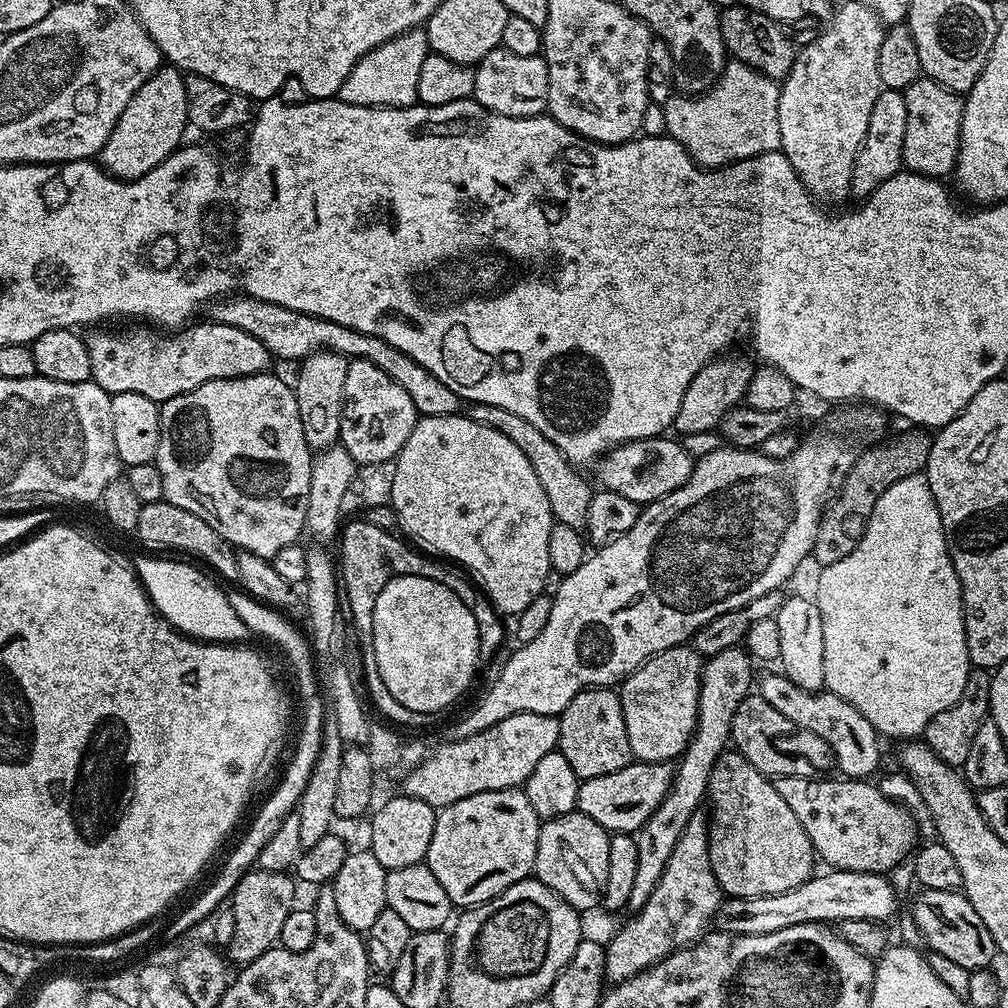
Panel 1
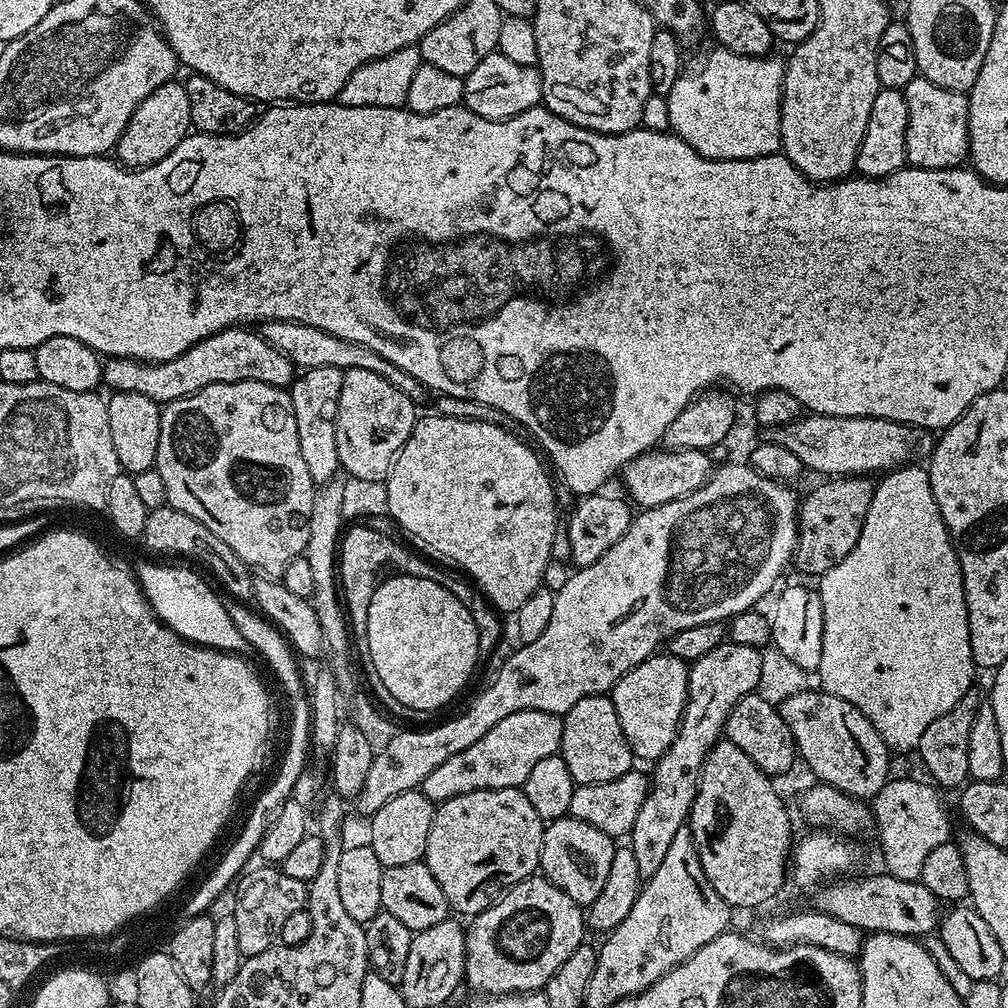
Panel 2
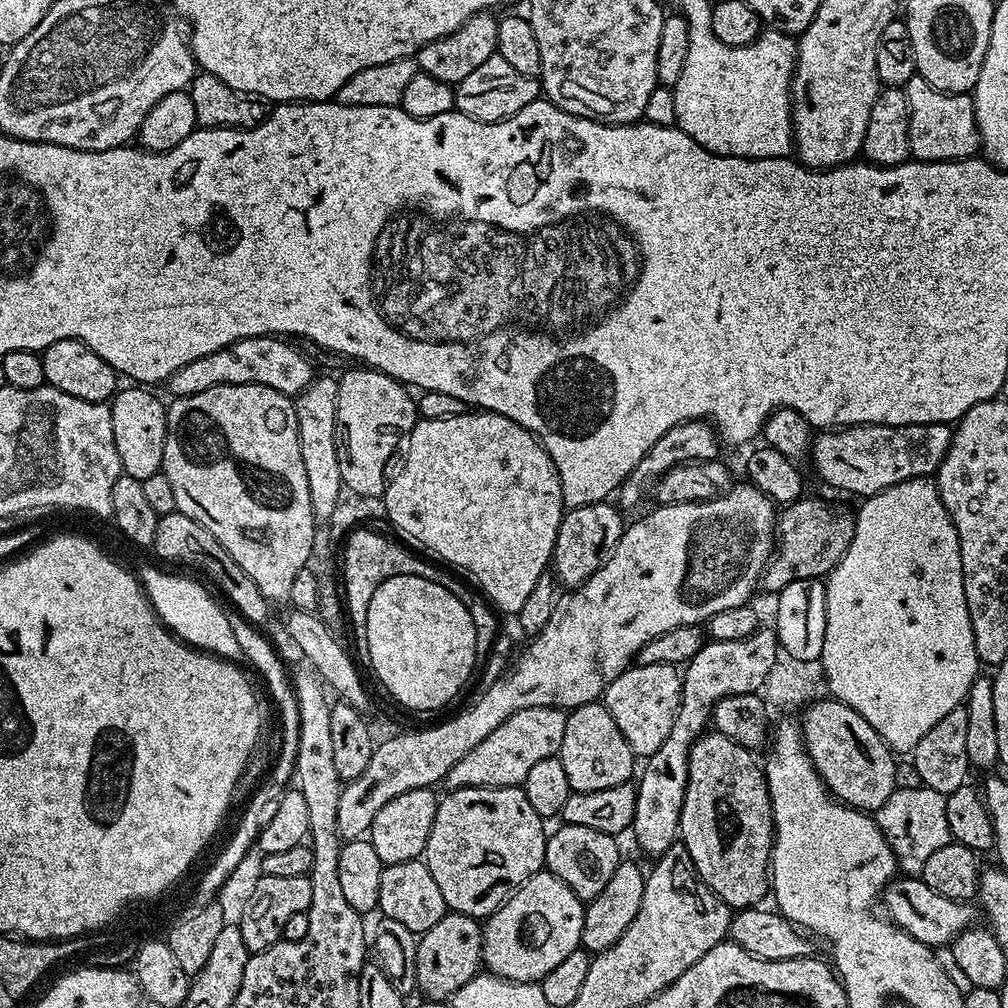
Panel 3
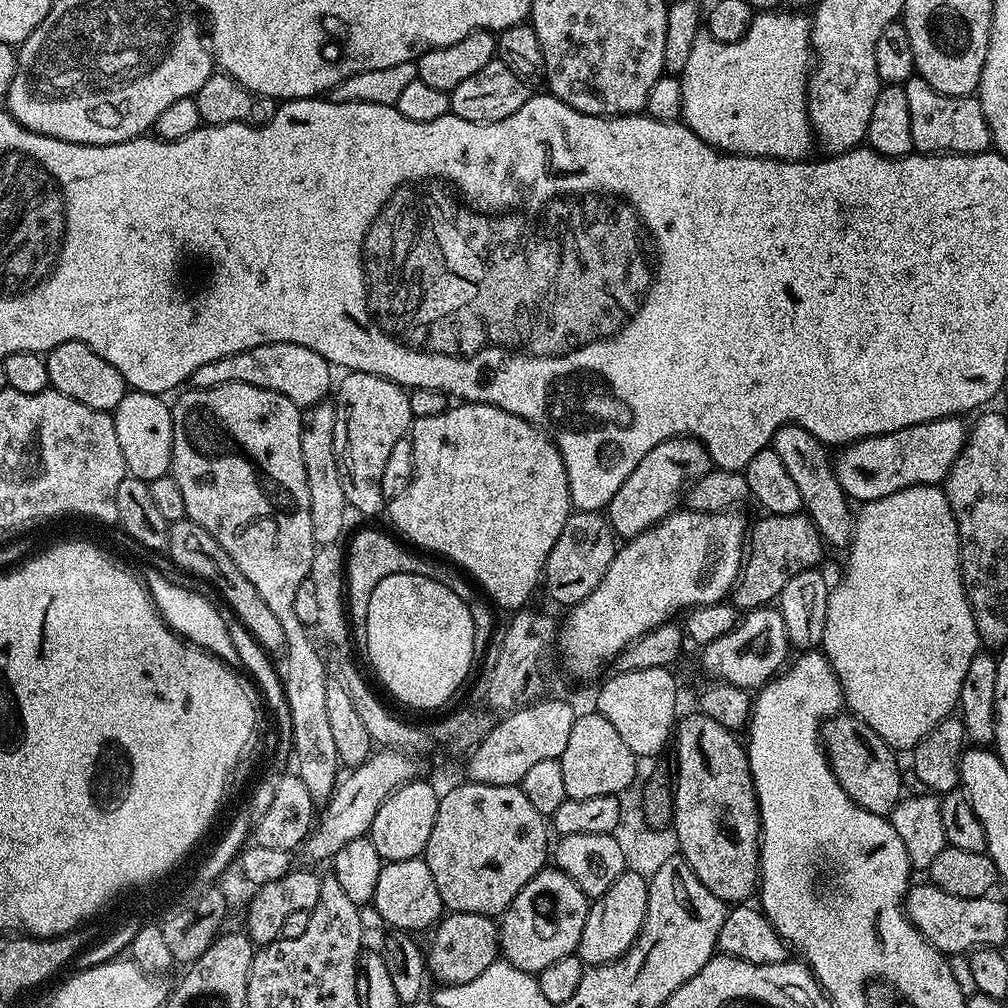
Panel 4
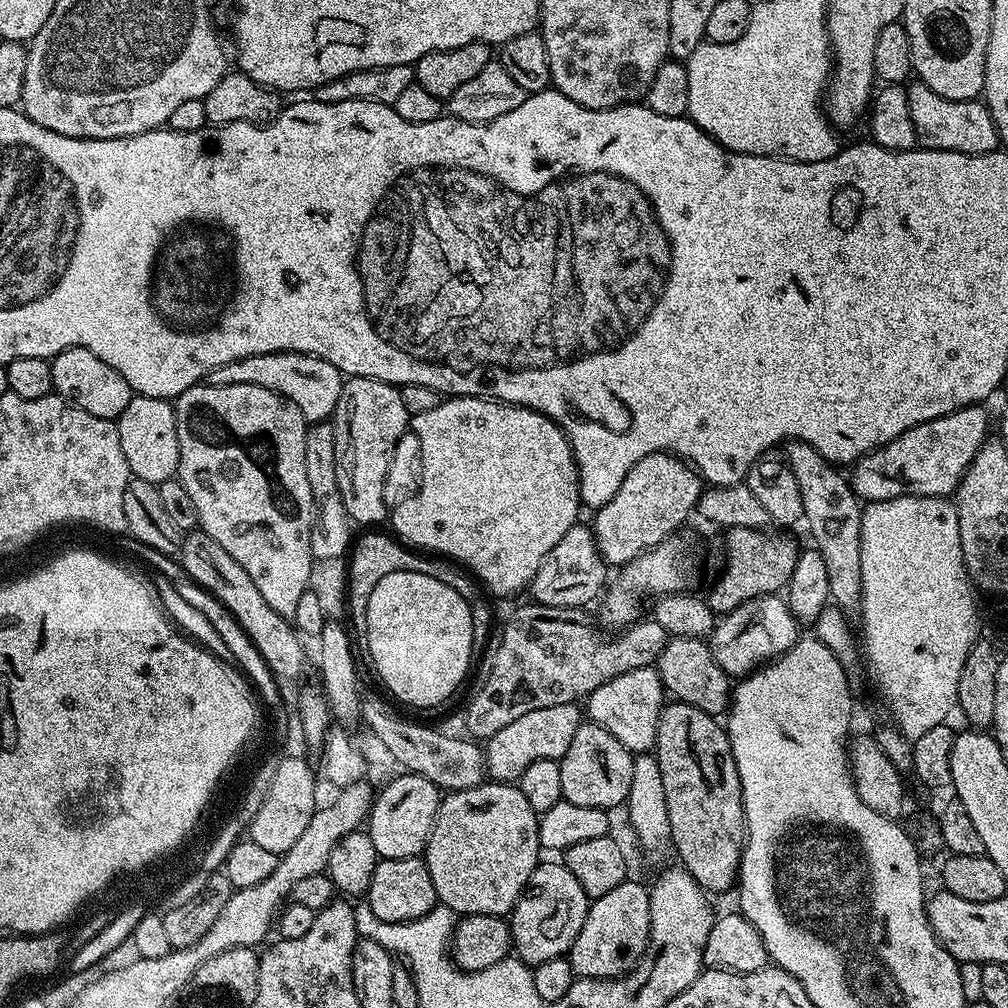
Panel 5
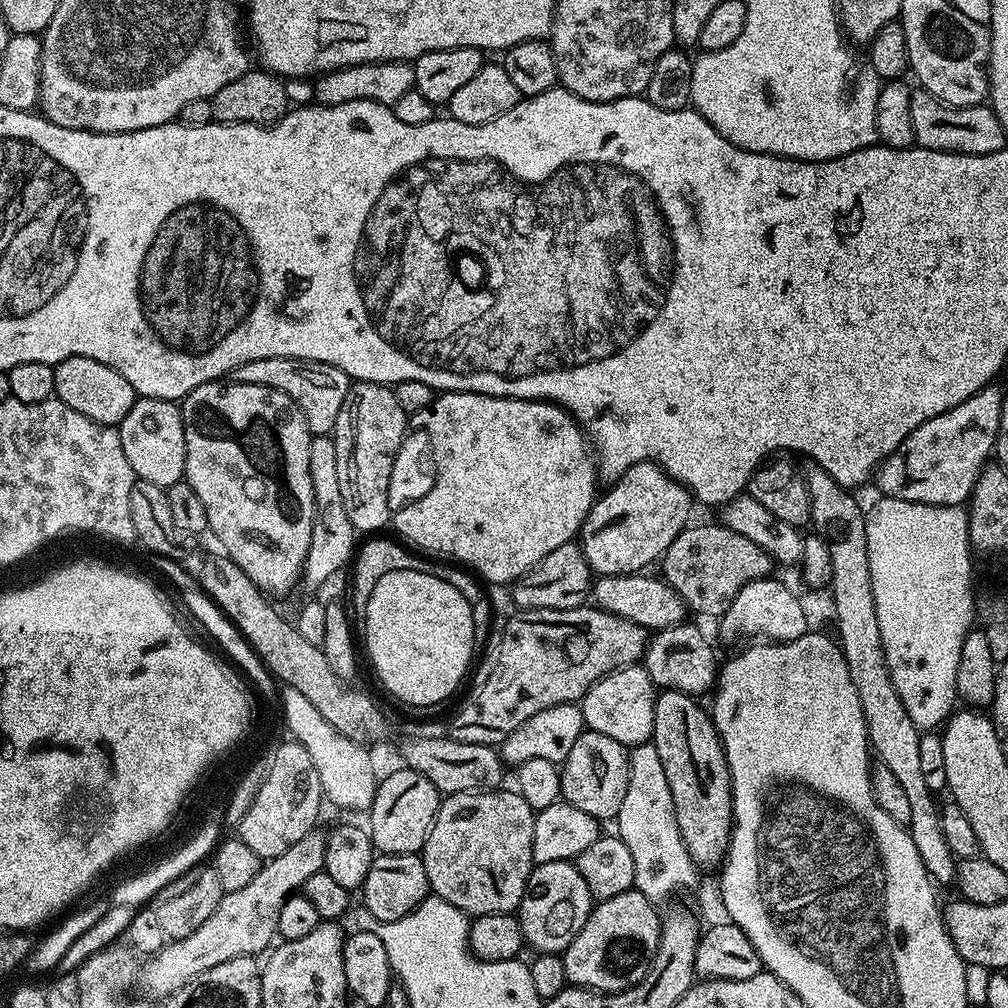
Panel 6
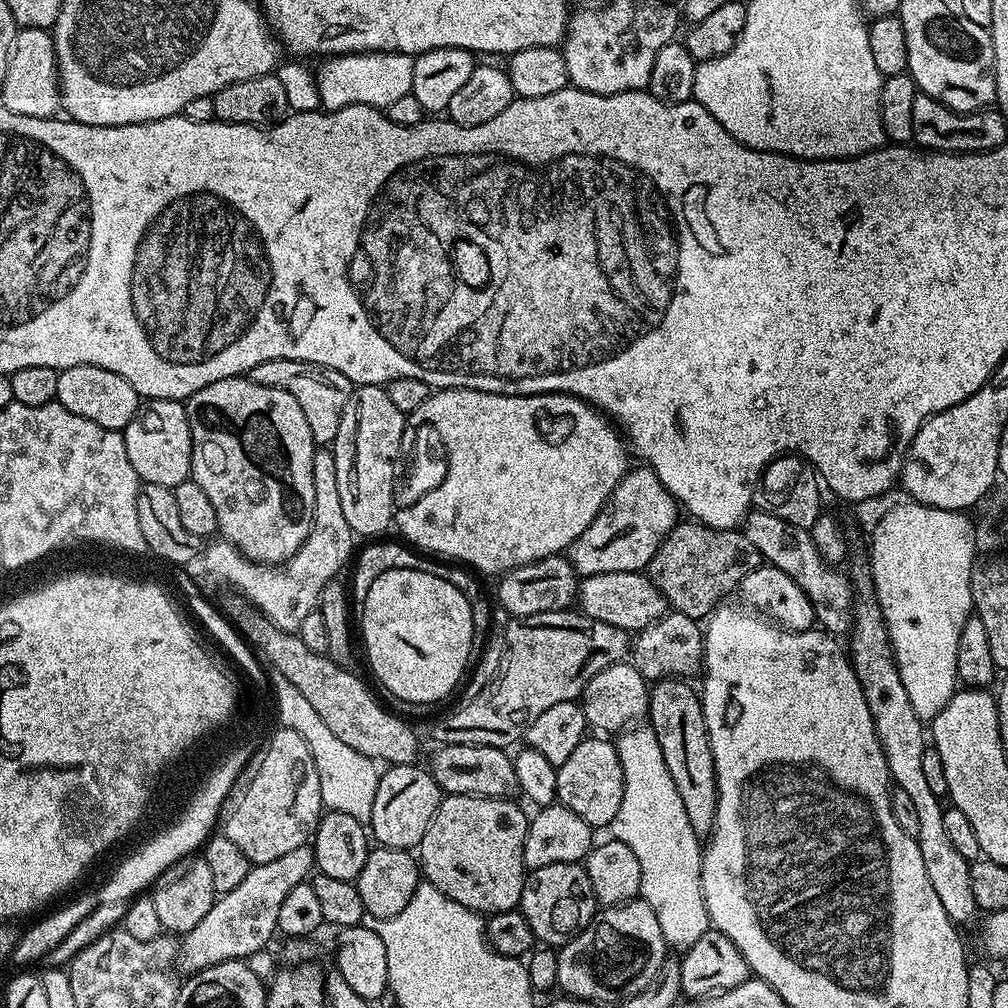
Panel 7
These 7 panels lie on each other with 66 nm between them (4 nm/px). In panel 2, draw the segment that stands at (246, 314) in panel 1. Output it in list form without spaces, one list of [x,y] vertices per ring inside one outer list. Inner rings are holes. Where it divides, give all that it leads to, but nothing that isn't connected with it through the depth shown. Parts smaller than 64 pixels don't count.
[[[266,320],[259,325],[258,331],[266,338],[266,342],[270,342],[270,346],[274,346],[274,350],[286,354],[286,358],[290,358],[290,362],[297,369],[334,366],[345,370],[350,368],[370,370],[382,378],[386,378],[386,382],[390,382],[395,388],[402,390],[402,394],[409,396],[413,402],[420,402],[420,399],[426,395],[426,389],[418,382],[418,378],[414,378],[410,374],[406,374],[406,370],[394,366],[394,362],[386,362],[386,358],[382,358],[382,354],[378,354],[358,342],[346,342],[346,338],[334,338],[334,334],[326,334],[326,330],[318,330],[318,326],[306,326],[302,322],[293,320]]]

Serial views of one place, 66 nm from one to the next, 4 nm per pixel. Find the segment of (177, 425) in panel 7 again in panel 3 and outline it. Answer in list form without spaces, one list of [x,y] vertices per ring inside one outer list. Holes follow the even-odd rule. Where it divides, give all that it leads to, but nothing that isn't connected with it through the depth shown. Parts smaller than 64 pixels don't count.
[[[144,386],[121,387],[110,401],[114,422],[114,446],[118,446],[120,471],[123,475],[141,481],[158,474],[163,469],[162,454],[166,450],[168,409],[165,401],[155,396],[155,391]]]

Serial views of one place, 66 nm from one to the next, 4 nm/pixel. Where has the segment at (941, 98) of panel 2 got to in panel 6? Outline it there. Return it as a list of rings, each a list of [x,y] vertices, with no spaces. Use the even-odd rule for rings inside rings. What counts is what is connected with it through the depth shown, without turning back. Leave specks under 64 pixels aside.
[[[919,86],[913,87],[910,94],[910,123],[914,126],[914,141],[921,148],[981,156],[1000,152],[1006,147],[1002,122],[998,122],[994,110],[987,103],[961,108],[950,106]]]

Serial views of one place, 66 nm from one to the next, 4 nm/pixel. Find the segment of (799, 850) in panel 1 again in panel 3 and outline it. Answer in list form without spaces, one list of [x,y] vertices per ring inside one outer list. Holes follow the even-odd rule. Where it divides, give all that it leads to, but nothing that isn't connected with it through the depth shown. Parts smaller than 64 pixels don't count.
[[[712,730],[704,733],[696,740],[690,752],[690,762],[688,763],[688,774],[686,782],[686,794],[682,802],[682,814],[680,815],[680,834],[679,843],[686,846],[686,850],[690,854],[690,858],[694,862],[694,866],[698,870],[700,877],[706,882],[706,886],[710,886],[710,890],[714,890],[714,894],[729,909],[739,910],[741,908],[754,908],[761,903],[760,900],[770,892],[770,865],[772,863],[772,837],[774,835],[774,825],[772,823],[772,803],[770,802],[770,794],[768,793],[768,784],[765,782],[763,767],[759,759],[754,758],[755,753],[740,743],[734,742],[732,738],[726,737],[721,732]]]

